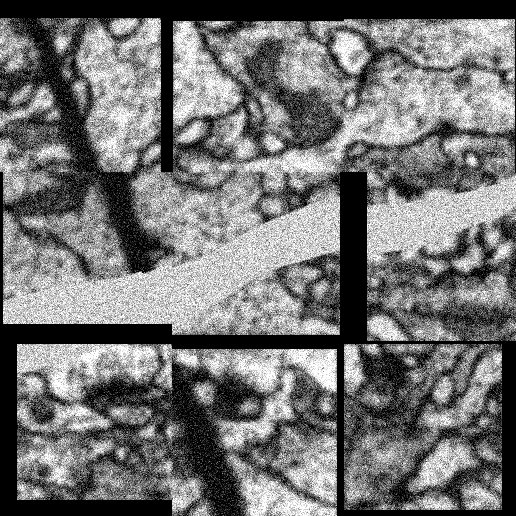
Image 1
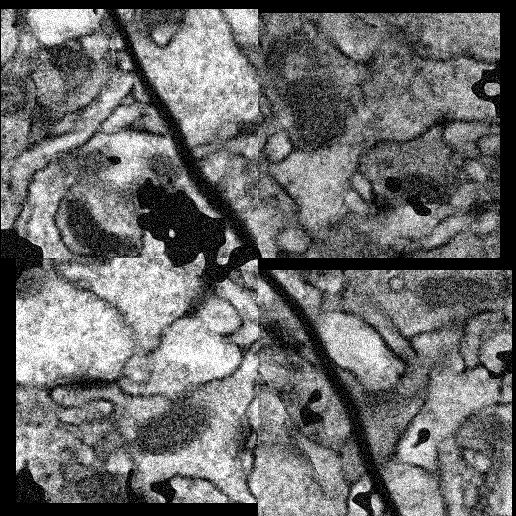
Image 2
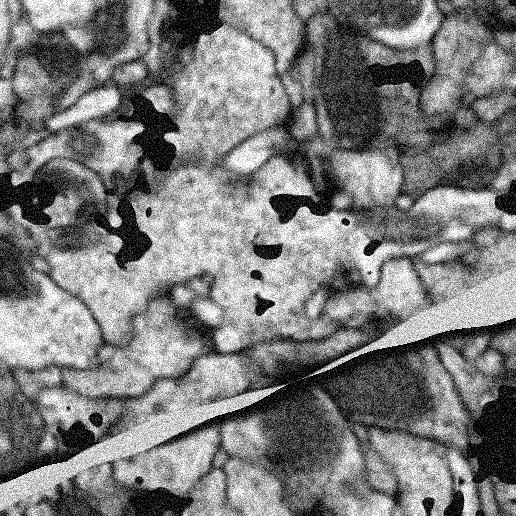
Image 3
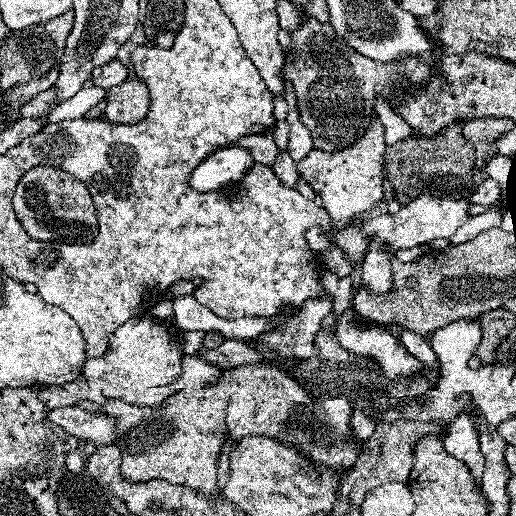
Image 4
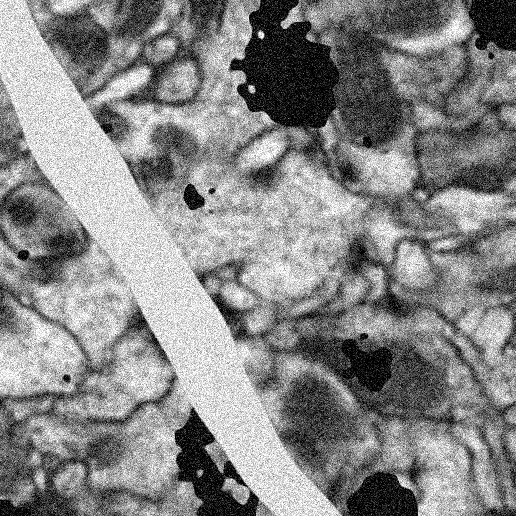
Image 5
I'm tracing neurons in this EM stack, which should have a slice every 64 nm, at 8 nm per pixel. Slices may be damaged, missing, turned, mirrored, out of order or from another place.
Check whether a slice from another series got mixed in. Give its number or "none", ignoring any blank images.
none

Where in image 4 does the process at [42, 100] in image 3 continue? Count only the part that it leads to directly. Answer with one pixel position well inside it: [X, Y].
[7, 107]

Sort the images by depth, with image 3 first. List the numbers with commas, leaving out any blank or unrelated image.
3, 5, 4, 2, 1

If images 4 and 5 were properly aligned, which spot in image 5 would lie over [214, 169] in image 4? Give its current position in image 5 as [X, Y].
[249, 156]

